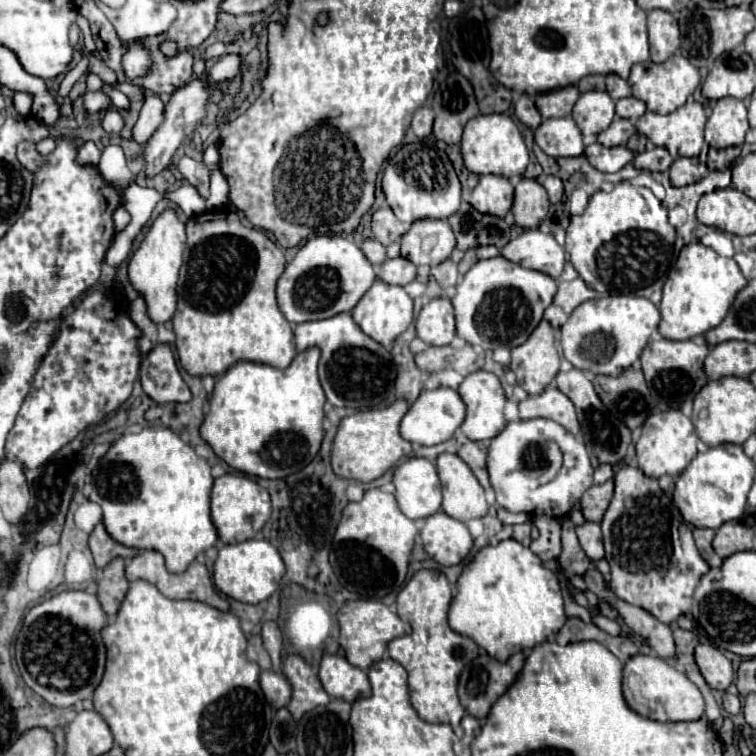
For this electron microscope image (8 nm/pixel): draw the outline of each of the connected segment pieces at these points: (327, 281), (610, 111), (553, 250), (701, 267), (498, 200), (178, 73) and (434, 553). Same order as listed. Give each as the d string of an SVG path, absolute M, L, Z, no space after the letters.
M341 235L309 239L283 271L277 283L279 309L291 323L329 319L351 311L375 281L373 265L363 251Z
M605 91L583 93L575 103L571 117L585 137L599 135L615 117L615 101Z
M527 229L517 239L511 239L501 255L525 269L541 271L553 279L563 273L565 249L555 241L551 233L541 233L539 229Z
M691 243L681 249L675 267L663 287L661 301L661 323L659 333L669 341L685 341L695 335L703 335L717 327L727 315L735 301L735 295L747 285L735 259L717 255L711 247L701 243Z
M449 147L449 157L455 165L459 181L463 185L463 199L471 203L479 213L491 213L505 217L513 205L513 185L499 175L473 175L467 171L459 157L459 147Z
M157 51L157 63L151 67L151 73L147 77L133 79L133 85L149 87L157 93L173 93L191 81L191 65L193 55L189 51L183 53L183 61L173 61L173 57L165 57Z
M447 513L427 517L425 527L421 529L421 539L425 551L443 567L461 563L473 547L473 537L467 525Z

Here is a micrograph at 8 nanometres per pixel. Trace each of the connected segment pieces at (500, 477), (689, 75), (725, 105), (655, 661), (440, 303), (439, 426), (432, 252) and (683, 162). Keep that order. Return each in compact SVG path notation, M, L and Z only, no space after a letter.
M551 419L507 423L503 433L489 441L487 469L497 503L511 513L527 513L531 517L565 517L593 485L593 467L585 445Z
M673 55L665 63L653 63L653 61L637 63L631 69L631 75L627 79L627 83L633 89L633 97L639 97L647 105L647 111L653 111L659 115L673 113L675 109L685 105L687 97L697 89L699 81L701 81L701 75L697 67L693 67L683 55Z
M723 97L717 101L705 125L705 141L715 149L739 147L743 145L747 131L749 122L745 103L735 97Z
M635 655L625 663L623 693L633 711L655 721L695 721L701 719L705 711L705 701L697 685L691 683L685 673L655 655Z
M447 297L429 301L417 317L417 337L427 345L449 345L455 337L453 305Z
M439 387L433 391L421 391L419 399L409 407L407 415L401 421L401 437L419 445L437 445L449 441L455 429L463 423L463 419L465 419L465 405L455 389Z
M421 219L401 239L401 255L415 265L435 267L449 259L455 249L455 235L447 221Z
M677 157L669 169L671 173L671 185L673 187L685 187L693 185L695 181L702 179L705 173L705 165L699 163L699 159L689 157Z

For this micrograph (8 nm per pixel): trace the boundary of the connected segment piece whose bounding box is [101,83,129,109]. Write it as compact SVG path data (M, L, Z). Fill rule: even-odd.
M103 83L101 91L109 95L111 103L113 103L117 109L127 109L127 107L129 107L129 99L127 99L127 97L125 97L125 95L123 95L119 89L115 89L113 85L109 85L109 83Z

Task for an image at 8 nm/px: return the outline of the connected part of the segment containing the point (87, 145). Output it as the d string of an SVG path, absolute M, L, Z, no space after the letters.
M85 141L81 147L79 147L79 163L81 165L95 165L99 163L99 147L93 143L93 141Z

